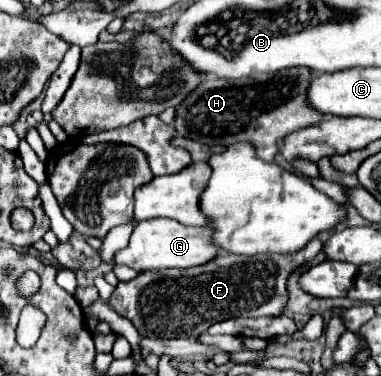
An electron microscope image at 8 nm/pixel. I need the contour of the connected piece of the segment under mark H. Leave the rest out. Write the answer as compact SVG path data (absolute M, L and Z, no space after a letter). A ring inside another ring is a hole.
M291 68L275 74L261 74L257 78L239 78L235 82L207 78L207 82L195 88L183 104L177 106L175 130L177 134L199 140L207 146L253 142L259 158L273 162L285 136L325 118L307 102L307 86L311 86L311 76L313 72L307 68Z

